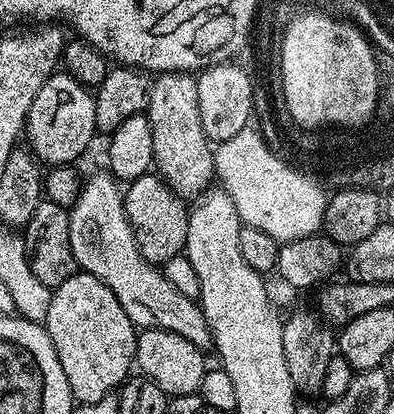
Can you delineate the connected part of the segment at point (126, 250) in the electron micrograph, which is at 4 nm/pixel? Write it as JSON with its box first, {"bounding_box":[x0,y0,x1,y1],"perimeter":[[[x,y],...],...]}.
{"bounding_box":[70,172,211,347],"perimeter":[[[109,172],[94,173],[90,178],[81,182],[78,190],[78,197],[75,199],[72,209],[75,214],[82,213],[82,217],[90,225],[98,228],[98,237],[94,233],[86,233],[86,229],[78,223],[70,226],[70,245],[71,253],[74,256],[77,268],[84,273],[96,275],[96,279],[100,279],[112,291],[112,295],[116,295],[116,299],[120,303],[120,307],[124,307],[124,311],[128,315],[128,319],[132,319],[132,323],[139,329],[163,329],[164,331],[172,331],[176,335],[180,335],[184,340],[192,346],[203,347],[211,344],[210,328],[202,314],[202,306],[197,300],[188,295],[180,295],[180,291],[176,291],[163,274],[155,268],[151,262],[142,256],[142,252],[138,250],[138,242],[134,240],[134,230],[124,220],[123,214],[120,212],[120,206],[123,204],[124,197],[118,193],[119,182],[110,175]]]}

